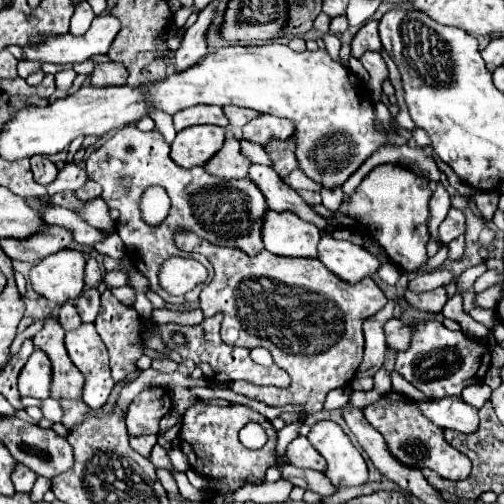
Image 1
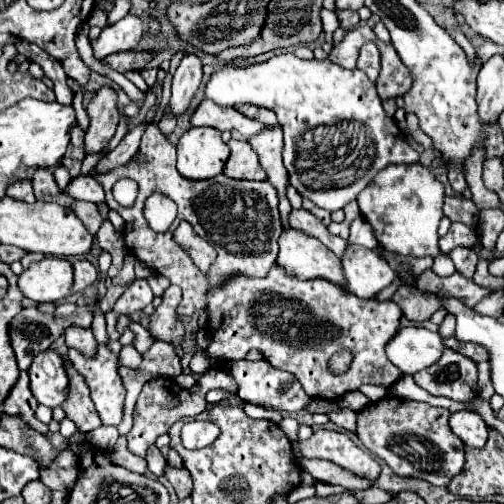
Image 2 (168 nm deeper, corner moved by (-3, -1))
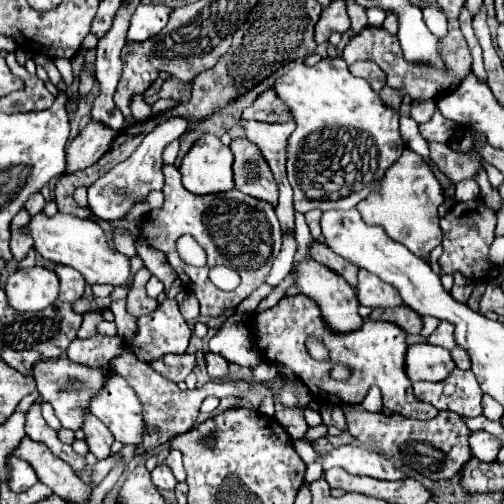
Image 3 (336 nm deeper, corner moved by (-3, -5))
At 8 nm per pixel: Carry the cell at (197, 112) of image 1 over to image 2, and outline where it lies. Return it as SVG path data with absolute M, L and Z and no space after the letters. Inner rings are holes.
M203 100L199 108L191 114L191 126L211 126L217 130L239 130L245 138L259 132L263 124L245 118L235 108L229 106L217 106L211 100Z

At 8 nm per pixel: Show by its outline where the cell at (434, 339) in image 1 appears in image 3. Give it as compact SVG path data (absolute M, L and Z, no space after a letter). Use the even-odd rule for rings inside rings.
M455 368L451 376L443 382L417 382L413 384L413 394L437 410L457 412L459 416L473 418L483 414L481 398L483 392L471 370Z

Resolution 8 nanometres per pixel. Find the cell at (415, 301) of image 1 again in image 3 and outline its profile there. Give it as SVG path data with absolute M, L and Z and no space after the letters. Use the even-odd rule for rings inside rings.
M407 306L401 308L377 308L369 314L369 320L385 320L385 322L393 322L397 324L401 330L405 330L407 334L419 334L419 330L423 328L421 316L417 312L413 312Z

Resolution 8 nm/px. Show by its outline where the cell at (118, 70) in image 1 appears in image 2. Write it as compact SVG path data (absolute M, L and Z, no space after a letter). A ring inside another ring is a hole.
M103 86L97 90L87 106L87 114L91 118L91 126L85 134L85 152L93 154L107 146L119 126L119 108L117 108L117 92L111 86Z

